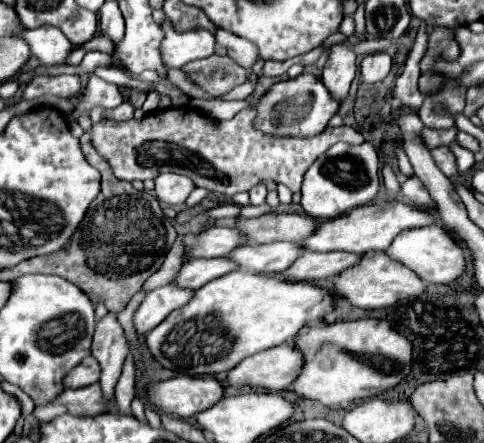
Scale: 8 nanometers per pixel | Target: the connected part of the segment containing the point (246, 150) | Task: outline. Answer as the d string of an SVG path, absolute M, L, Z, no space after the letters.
M192 106L164 108L140 120L98 122L92 126L92 142L120 180L154 180L162 172L174 172L188 176L198 188L224 196L248 192L252 186L266 180L286 184L292 192L300 192L302 176L324 150L340 140L348 144L364 142L364 136L352 126L326 126L312 138L282 138L260 132L254 128L252 120L256 120L254 108L246 108L230 120L214 120Z

